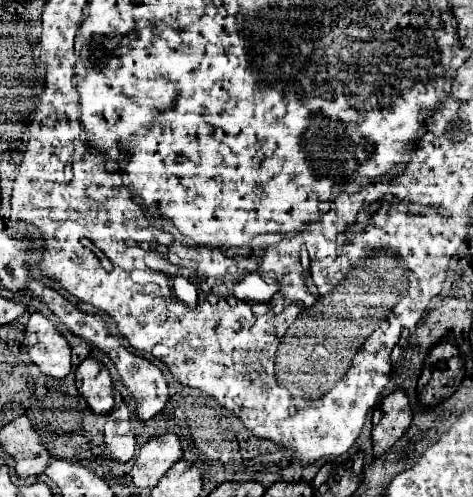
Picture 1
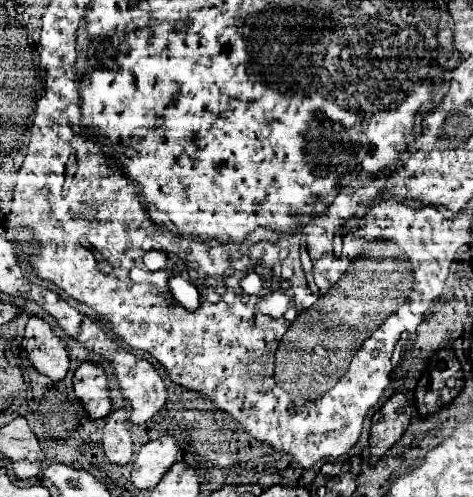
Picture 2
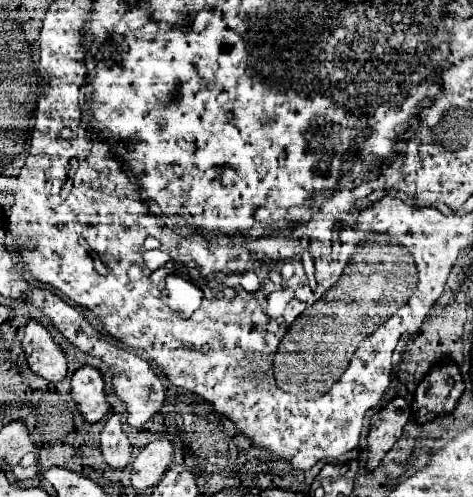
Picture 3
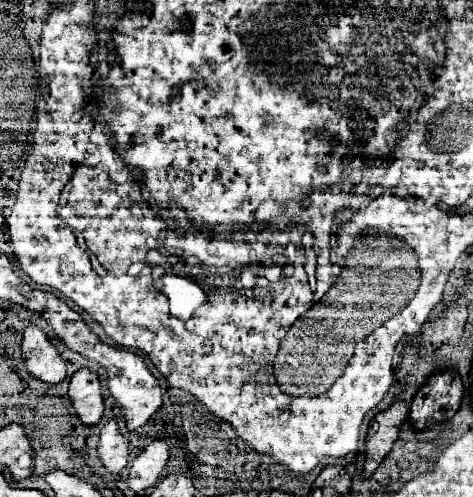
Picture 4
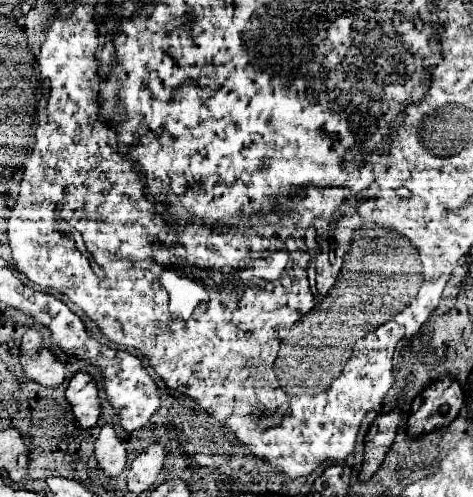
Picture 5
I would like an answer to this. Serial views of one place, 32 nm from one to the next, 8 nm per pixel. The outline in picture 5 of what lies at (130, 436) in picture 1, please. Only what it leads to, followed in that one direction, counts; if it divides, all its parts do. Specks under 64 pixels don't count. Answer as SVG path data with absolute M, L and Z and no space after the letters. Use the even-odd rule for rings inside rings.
M104 424L96 440L96 458L106 476L118 476L124 472L128 452L124 440L116 434L114 424Z

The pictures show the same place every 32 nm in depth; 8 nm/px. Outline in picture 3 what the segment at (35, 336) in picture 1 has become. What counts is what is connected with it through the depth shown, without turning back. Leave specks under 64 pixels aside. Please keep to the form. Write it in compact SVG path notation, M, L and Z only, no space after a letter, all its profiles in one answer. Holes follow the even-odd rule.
M30 320L26 324L26 336L22 340L22 348L26 352L26 360L30 368L38 376L50 382L60 382L66 376L68 370L66 354L50 334L48 326L44 326L42 322Z

